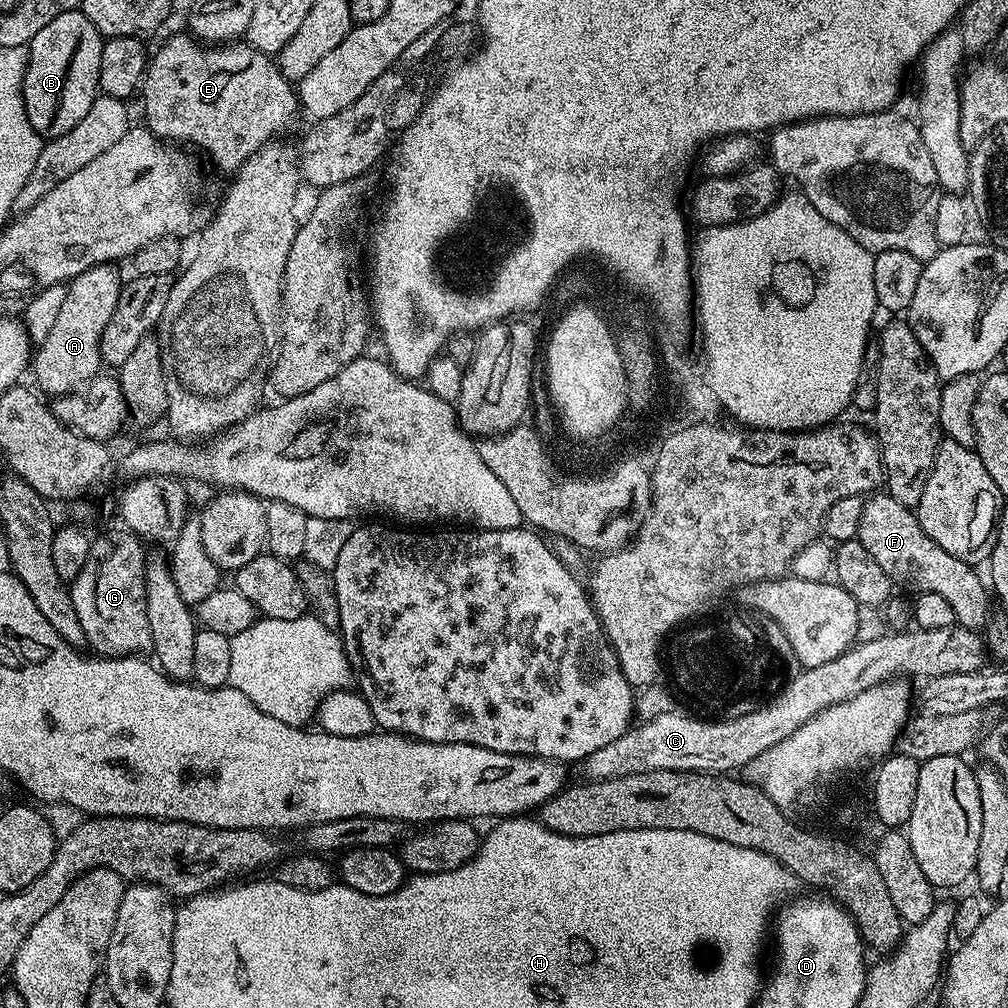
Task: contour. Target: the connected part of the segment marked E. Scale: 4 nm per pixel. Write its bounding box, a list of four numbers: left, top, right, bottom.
[142,35,298,174]

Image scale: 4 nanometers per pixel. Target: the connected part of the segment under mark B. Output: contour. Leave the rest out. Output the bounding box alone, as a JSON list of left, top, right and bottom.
[24,10,104,138]

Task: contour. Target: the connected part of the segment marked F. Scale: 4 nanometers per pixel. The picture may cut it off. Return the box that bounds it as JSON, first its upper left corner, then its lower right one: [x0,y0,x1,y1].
[858,494,994,630]

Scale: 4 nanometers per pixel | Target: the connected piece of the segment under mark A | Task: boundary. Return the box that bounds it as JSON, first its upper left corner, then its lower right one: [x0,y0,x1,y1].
[30,262,122,398]

